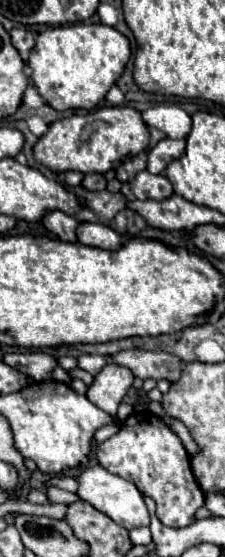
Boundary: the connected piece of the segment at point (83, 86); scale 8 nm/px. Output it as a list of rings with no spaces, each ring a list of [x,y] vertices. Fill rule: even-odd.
[[[71,24],[47,28],[39,34],[35,48],[29,56],[33,70],[33,82],[45,102],[55,110],[77,110],[95,108],[109,88],[119,80],[125,64],[131,58],[131,46],[113,26],[105,24]]]

